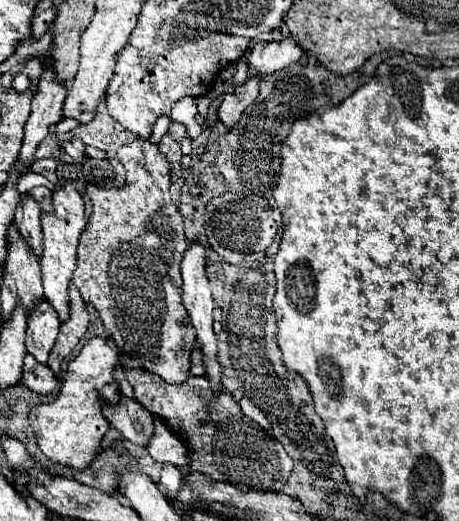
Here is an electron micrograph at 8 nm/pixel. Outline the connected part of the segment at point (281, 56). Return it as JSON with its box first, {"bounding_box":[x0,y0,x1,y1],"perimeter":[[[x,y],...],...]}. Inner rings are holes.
{"bounding_box":[248,38,302,78],"perimeter":[[[292,38],[280,42],[256,42],[248,56],[248,78],[264,78],[272,72],[280,72],[302,58],[302,50]]]}

